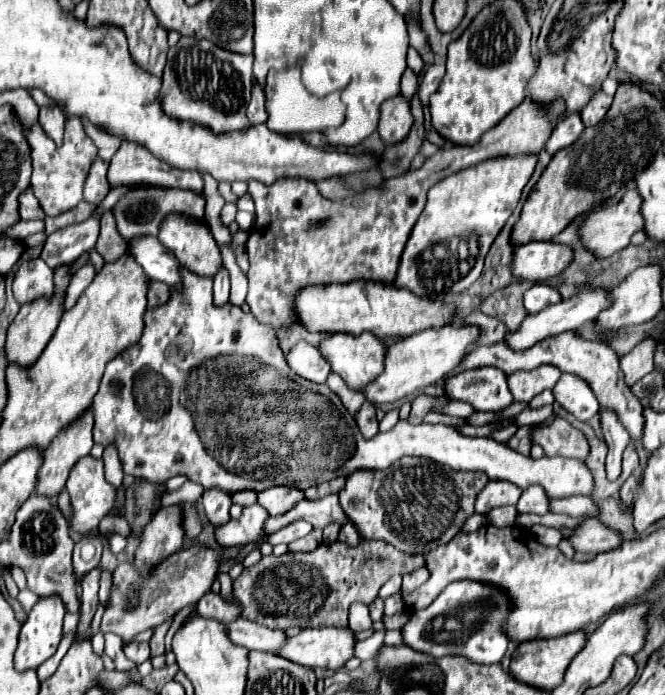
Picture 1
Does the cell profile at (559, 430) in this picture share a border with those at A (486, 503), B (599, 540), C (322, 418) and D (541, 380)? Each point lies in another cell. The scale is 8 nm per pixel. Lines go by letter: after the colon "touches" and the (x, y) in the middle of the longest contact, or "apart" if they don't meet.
A: apart
B: apart
C: touches (564, 456)
D: apart

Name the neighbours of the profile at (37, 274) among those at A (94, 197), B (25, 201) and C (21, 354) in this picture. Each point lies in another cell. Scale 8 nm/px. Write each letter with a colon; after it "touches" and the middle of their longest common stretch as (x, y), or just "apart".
A: apart
B: apart
C: touches (44, 296)

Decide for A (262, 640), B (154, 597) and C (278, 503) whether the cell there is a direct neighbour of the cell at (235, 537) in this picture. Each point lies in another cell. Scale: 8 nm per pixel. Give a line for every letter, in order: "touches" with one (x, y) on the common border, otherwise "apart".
A: apart
B: touches (233, 546)
C: touches (263, 508)

